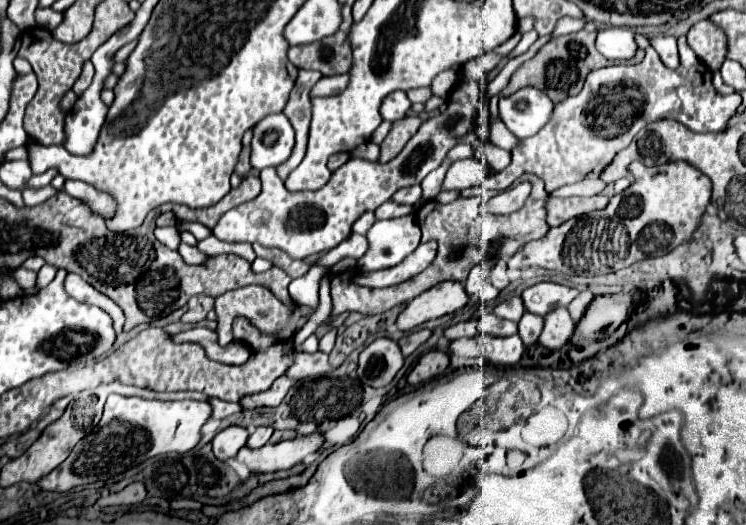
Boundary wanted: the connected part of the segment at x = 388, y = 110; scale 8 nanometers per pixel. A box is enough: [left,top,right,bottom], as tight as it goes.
[382,90,410,122]

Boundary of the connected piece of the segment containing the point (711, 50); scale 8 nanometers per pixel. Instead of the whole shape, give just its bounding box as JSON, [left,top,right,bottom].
[688,18,728,70]

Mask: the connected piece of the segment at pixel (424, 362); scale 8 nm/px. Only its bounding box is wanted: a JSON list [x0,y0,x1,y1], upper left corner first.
[408,350,448,386]

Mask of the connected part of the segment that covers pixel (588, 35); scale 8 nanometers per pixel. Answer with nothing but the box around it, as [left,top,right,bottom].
[502,30,616,102]

